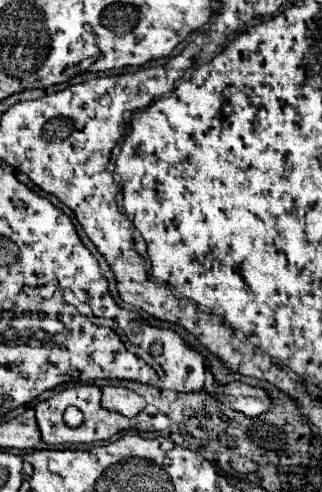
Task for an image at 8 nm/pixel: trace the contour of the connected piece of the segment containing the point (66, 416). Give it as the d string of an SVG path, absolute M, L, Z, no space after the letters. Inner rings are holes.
M69 406L63 414L63 420L65 423L70 420L70 428L76 428L82 424L82 412L76 406Z

